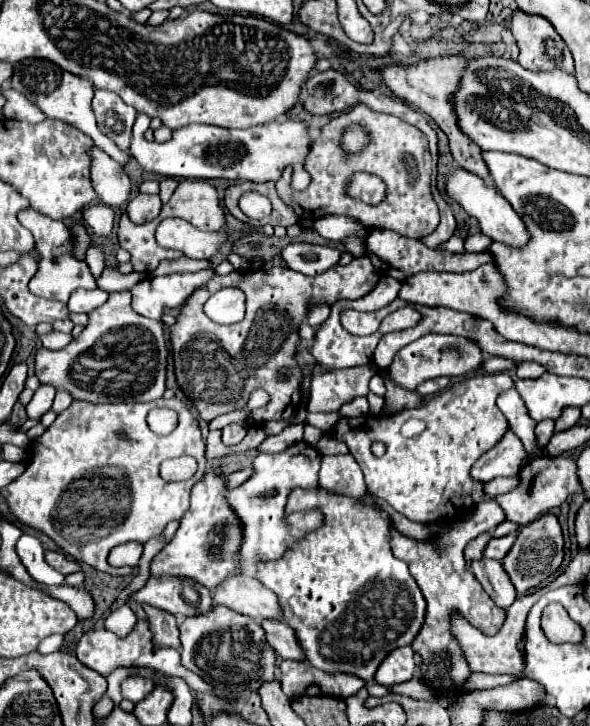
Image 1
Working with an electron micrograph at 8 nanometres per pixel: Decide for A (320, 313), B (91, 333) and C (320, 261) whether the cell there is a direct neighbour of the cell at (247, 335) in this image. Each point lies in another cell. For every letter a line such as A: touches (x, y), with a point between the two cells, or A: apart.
A: touches (320, 302)
B: touches (168, 340)
C: touches (307, 273)

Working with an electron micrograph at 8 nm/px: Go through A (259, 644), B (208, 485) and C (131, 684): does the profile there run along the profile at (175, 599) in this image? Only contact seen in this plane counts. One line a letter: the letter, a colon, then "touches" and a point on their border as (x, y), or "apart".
A: touches (198, 615)
B: touches (183, 577)
C: apart

